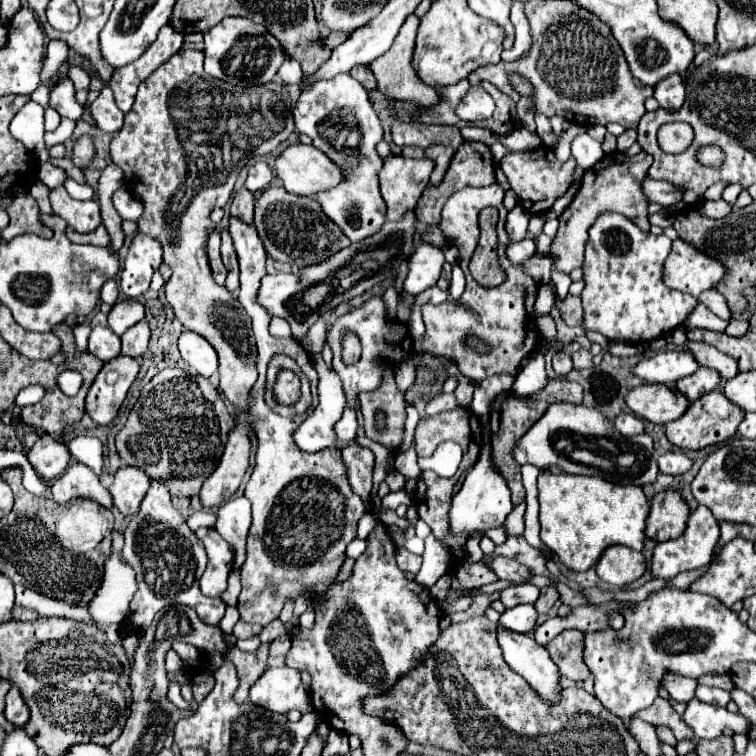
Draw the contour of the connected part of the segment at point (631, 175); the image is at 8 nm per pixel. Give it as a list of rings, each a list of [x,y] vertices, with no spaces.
[[[641,151],[632,157],[616,157],[612,161],[608,161],[608,155],[598,161],[598,165],[594,165],[592,169],[588,169],[582,177],[582,187],[576,193],[576,197],[572,199],[572,203],[564,209],[564,213],[560,215],[560,229],[550,245],[550,255],[554,257],[554,267],[560,273],[570,273],[572,269],[580,267],[584,261],[584,249],[588,239],[588,229],[592,225],[592,221],[598,217],[598,213],[606,213],[606,211],[614,211],[614,213],[622,213],[626,219],[634,221],[634,225],[638,225],[638,229],[642,229],[644,233],[650,233],[650,225],[648,223],[648,200],[641,191],[641,184],[646,177],[646,171],[653,163],[653,156]]]

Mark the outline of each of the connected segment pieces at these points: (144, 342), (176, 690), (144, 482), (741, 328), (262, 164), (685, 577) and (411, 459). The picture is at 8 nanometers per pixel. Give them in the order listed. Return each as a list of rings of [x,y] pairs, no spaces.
[[[146,321],[130,327],[122,335],[122,355],[142,357],[148,349],[148,339],[150,339],[150,327]]]
[[[176,683],[170,685],[170,689],[168,689],[168,697],[170,697],[170,703],[174,703],[176,707],[180,707],[180,709],[192,709],[192,705],[188,705],[188,701],[182,697],[180,687],[178,687]]]
[[[124,465],[114,473],[114,483],[108,487],[108,491],[122,515],[132,515],[140,509],[142,497],[148,491],[148,481],[150,479],[146,473],[142,473],[142,469],[130,465]]]
[[[732,317],[726,333],[730,333],[732,337],[742,337],[742,335],[746,335],[746,329],[748,329],[748,321],[746,321],[746,319],[742,319],[742,317]]]
[[[258,161],[250,167],[248,171],[248,179],[246,179],[246,189],[250,189],[252,193],[258,193],[262,189],[266,189],[266,185],[272,181],[272,167],[266,161]]]
[[[704,567],[704,569],[696,569],[696,571],[684,571],[682,575],[674,577],[668,585],[676,585],[678,589],[688,589],[688,587],[692,585],[692,581],[696,581],[702,573],[706,573],[706,569],[708,569],[708,567]]]
[[[412,439],[408,451],[396,455],[394,467],[396,467],[396,471],[400,471],[404,477],[418,477],[418,475],[420,475],[420,469],[418,469],[418,465],[416,465],[416,459],[418,459],[418,457],[416,457],[416,447],[414,447],[414,439]]]

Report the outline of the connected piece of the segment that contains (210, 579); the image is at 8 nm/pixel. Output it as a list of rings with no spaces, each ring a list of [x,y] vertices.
[[[202,527],[196,535],[202,539],[208,553],[208,567],[200,579],[200,589],[208,597],[218,597],[226,589],[228,573],[234,567],[234,553],[230,553],[230,545],[226,545],[216,529]]]

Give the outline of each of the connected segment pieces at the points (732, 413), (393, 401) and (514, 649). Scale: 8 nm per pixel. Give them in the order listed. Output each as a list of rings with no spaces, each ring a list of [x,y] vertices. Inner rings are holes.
[[[712,391],[702,395],[698,401],[690,403],[690,407],[680,419],[670,421],[666,425],[666,437],[672,445],[680,449],[704,449],[708,445],[718,445],[730,439],[738,431],[742,417],[744,417],[744,411],[738,409],[722,391]]]
[[[386,373],[386,381],[382,381],[382,385],[374,393],[362,393],[358,401],[360,401],[360,411],[364,415],[366,437],[388,447],[390,453],[396,455],[402,447],[406,409],[404,409],[404,395],[398,391],[394,383],[394,375]],[[376,409],[382,409],[388,413],[388,431],[384,433],[374,431],[372,427],[372,415]]]
[[[498,627],[498,645],[504,653],[504,661],[522,675],[532,689],[548,703],[558,703],[558,667],[552,663],[548,651],[534,639],[510,629]]]

